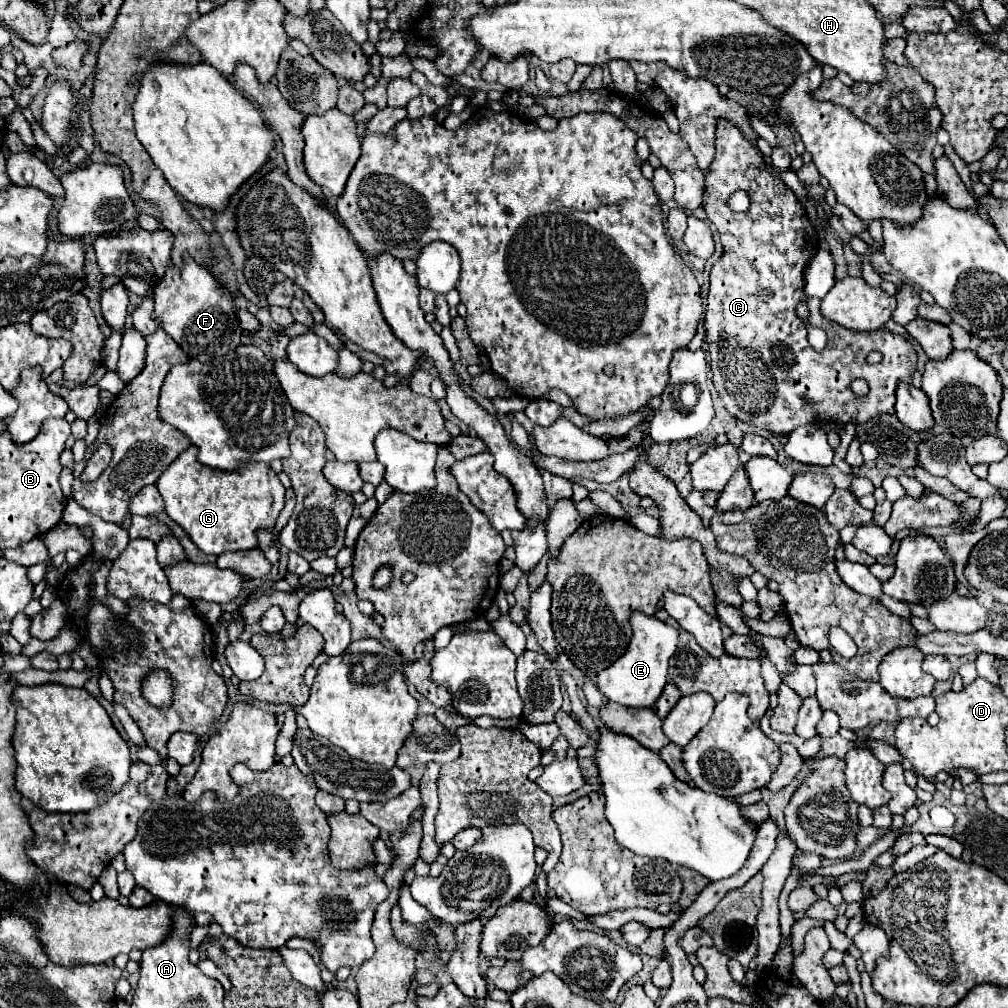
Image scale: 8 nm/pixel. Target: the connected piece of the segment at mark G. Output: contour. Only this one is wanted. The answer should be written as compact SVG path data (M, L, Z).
M189 446L161 474L157 488L163 496L165 512L169 514L169 518L175 520L189 534L189 538L199 546L199 550L203 550L205 554L213 554L213 556L221 556L223 552L241 552L241 550L257 548L257 530L271 530L285 502L285 488L279 482L277 474L269 468L269 464L243 462L241 466L237 466L237 470L223 472L223 470L215 470L215 468L209 468L197 462L197 448L193 446Z

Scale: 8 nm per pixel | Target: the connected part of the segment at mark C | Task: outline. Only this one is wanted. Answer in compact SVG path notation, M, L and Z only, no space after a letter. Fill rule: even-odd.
M721 120L721 124L717 126L717 154L713 158L713 164L709 166L709 174L705 174L705 196L703 196L703 208L709 216L709 220L715 224L719 236L721 236L721 244L723 244L723 256L721 260L711 268L711 290L709 290L709 296L707 296L707 344L709 344L709 364L711 364L711 372L713 372L713 384L717 388L717 394L723 402L723 406L727 408L727 412L731 412L737 420L741 422L747 422L747 424L755 424L757 428L763 428L763 430L769 430L773 434L791 434L797 426L803 426L803 424L811 424L811 422L819 422L819 420L829 420L829 422L839 422L839 424L849 424L849 422L855 422L855 424L863 424L879 414L893 414L895 412L895 390L897 390L897 384L899 382L911 382L911 376L915 372L915 366L917 366L917 352L915 348L911 346L911 342L907 342L903 336L897 336L889 330L877 330L877 332L845 332L845 328L837 328L837 324L829 324L821 314L819 314L819 304L821 300L819 298L807 298L807 304L809 304L809 314L811 314L811 324L825 330L827 334L827 346L817 352L815 348L811 348L811 344L807 342L805 338L805 324L795 316L795 306L799 304L799 300L803 298L803 272L805 272L805 264L811 260L811 256L815 256L817 252L817 246L819 246L819 238L817 238L817 230L815 226L811 224L811 220L807 218L807 212L803 210L803 206L799 204L797 196L791 192L791 188L787 188L783 184L783 180L777 180L771 176L769 168L765 166L765 160L761 156L761 152L757 148L753 148L745 138L741 138L741 132L737 132L737 128L733 128L727 120ZM737 190L745 190L749 194L749 200L751 200L751 208L743 214L735 214L727 208L725 200L737 192ZM869 352L881 352L881 362L879 364L869 364L867 362L867 354ZM855 378L865 378L869 382L869 394L865 398L859 398L853 394L851 390L851 382Z

